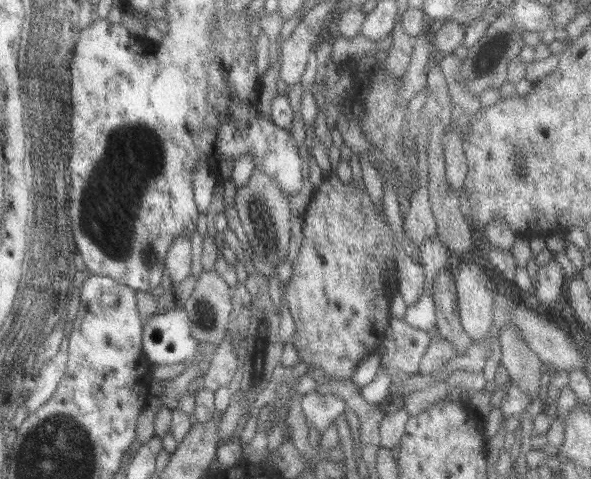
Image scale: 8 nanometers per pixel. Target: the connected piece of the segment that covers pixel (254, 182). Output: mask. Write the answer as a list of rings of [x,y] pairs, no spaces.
[[[252,168],[251,175],[243,187],[236,189],[234,202],[231,205],[236,209],[237,217],[247,236],[251,253],[265,264],[276,266],[286,261],[287,243],[289,241],[289,204],[290,197],[281,192],[273,178],[269,178],[259,168]]]

